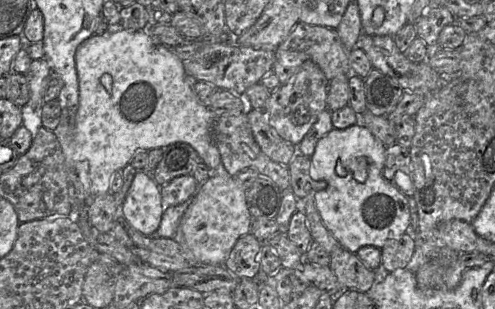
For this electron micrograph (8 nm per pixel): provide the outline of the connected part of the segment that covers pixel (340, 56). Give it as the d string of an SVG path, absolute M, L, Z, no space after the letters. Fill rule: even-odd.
M298 22L287 38L274 51L273 72L280 84L285 84L303 62L311 60L331 81L338 75L350 75L349 52L342 44L336 29Z

